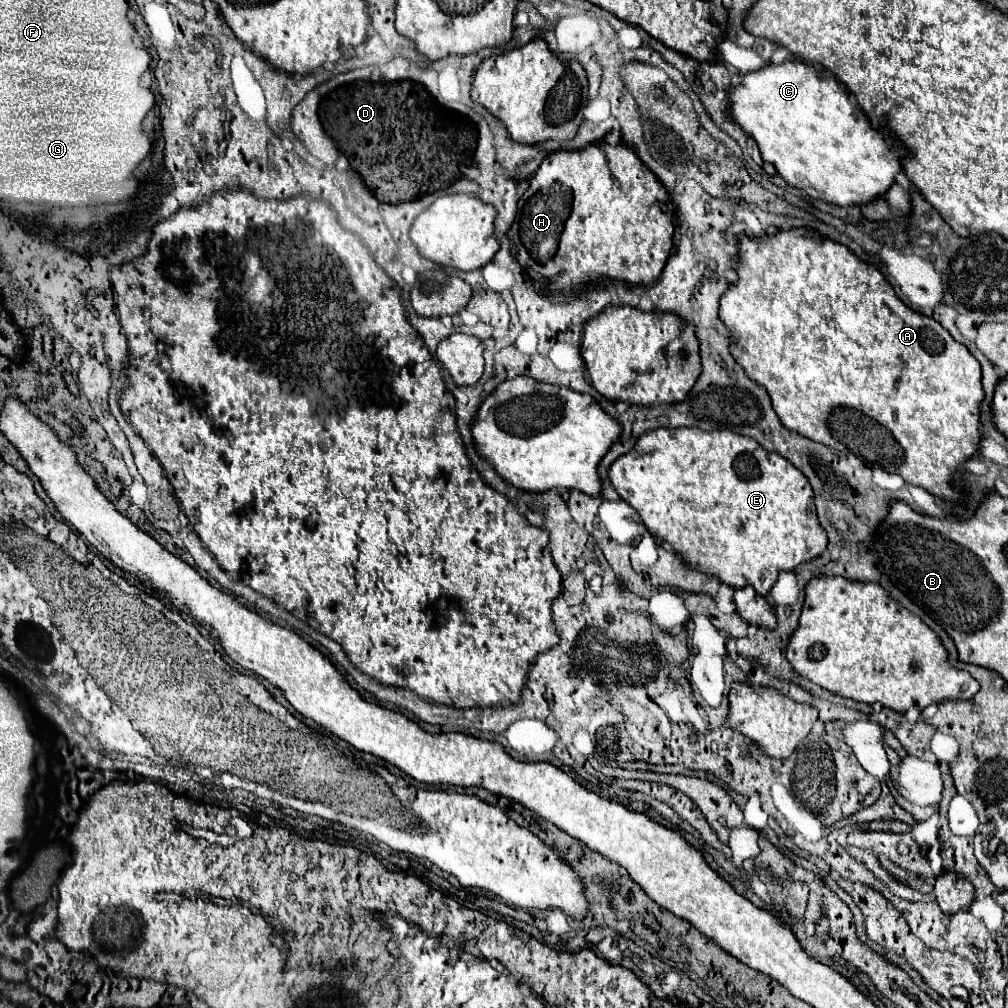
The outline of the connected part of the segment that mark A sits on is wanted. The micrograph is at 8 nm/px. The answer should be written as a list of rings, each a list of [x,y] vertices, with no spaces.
[[[794,228],[794,230],[780,230],[774,236],[766,238],[748,238],[740,236],[738,244],[740,252],[740,268],[738,268],[738,282],[730,284],[726,294],[720,298],[720,318],[732,332],[732,354],[746,370],[748,378],[762,384],[770,398],[776,414],[780,416],[782,424],[790,430],[796,430],[798,434],[804,434],[806,438],[814,442],[822,442],[830,448],[846,448],[846,452],[878,464],[882,470],[888,470],[890,474],[898,474],[904,478],[904,482],[920,486],[928,490],[930,494],[952,500],[956,504],[962,502],[962,494],[954,490],[952,476],[954,472],[962,472],[964,464],[980,452],[980,402],[984,400],[984,390],[980,382],[980,362],[968,352],[968,348],[960,342],[956,342],[948,330],[944,330],[934,318],[928,318],[912,308],[908,308],[894,292],[890,282],[882,276],[882,272],[876,266],[870,266],[862,262],[854,252],[850,252],[846,246],[832,242],[824,236],[820,236],[816,230],[810,228]]]

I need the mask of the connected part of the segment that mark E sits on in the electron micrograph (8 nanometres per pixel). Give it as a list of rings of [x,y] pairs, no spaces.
[[[654,428],[644,432],[636,446],[610,466],[612,486],[640,514],[646,530],[670,544],[686,566],[716,576],[732,588],[754,586],[764,596],[780,570],[792,570],[820,556],[828,538],[816,518],[814,492],[806,476],[784,456],[764,450],[748,436],[730,430],[706,432],[700,428]]]

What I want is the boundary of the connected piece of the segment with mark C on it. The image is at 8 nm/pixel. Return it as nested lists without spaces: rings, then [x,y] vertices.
[[[784,62],[784,64],[768,64],[768,66],[760,68],[760,70],[756,70],[756,72],[748,72],[748,74],[742,76],[742,82],[730,90],[730,100],[732,100],[730,102],[732,118],[758,142],[760,152],[762,152],[762,158],[766,162],[772,162],[776,166],[778,174],[790,186],[804,190],[812,198],[820,198],[820,200],[830,202],[830,204],[836,204],[836,206],[844,206],[844,208],[846,206],[862,206],[864,202],[872,202],[872,198],[880,198],[880,194],[884,194],[884,190],[888,190],[888,186],[892,186],[896,174],[902,172],[902,160],[908,156],[908,150],[904,148],[904,144],[886,128],[884,122],[882,122],[882,130],[880,128],[874,128],[866,114],[860,109],[856,109],[856,106],[852,104],[850,94],[842,86],[842,82],[830,70],[820,68],[820,66],[814,66],[814,64],[806,64],[806,62]]]

